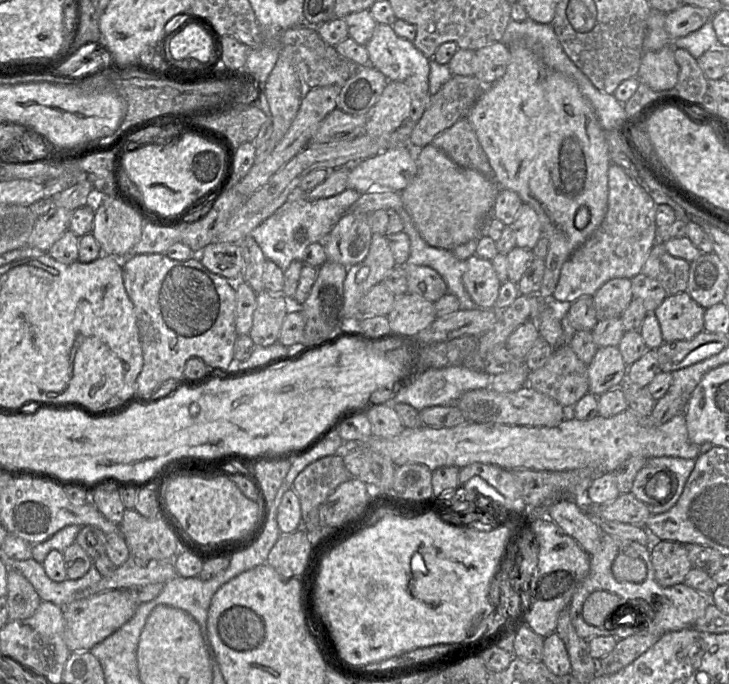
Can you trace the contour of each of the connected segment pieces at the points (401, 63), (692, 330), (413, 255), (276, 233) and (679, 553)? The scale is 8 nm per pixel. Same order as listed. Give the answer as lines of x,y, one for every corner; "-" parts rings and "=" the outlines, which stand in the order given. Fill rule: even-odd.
377,24
365,47
368,51
370,65
381,71
389,81
403,82
410,87
412,110
409,121
417,123
431,97
429,92
430,60
414,46
414,43
399,37
393,27
386,24
=
686,291
668,296
655,315
664,342
690,340
704,331
705,309
=
400,209
397,211
403,222
403,232
410,240
409,264
427,266
437,271
444,279
448,293
459,299
461,310
479,308
466,291
462,276
466,270
466,261
455,257
452,251
430,246
419,234
411,216
=
353,189
318,200
309,200
302,194
294,196
271,217
266,219
250,236
256,241
265,258
275,263
283,272
293,261
303,261
306,249
315,242
323,243
339,220
348,213
349,208
361,194
=
654,540
651,546
651,564
655,579
662,587
683,583
692,569
686,545
676,541

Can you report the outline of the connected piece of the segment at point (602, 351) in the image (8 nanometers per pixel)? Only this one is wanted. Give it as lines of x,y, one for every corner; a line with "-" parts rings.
617,346
598,348
588,366
589,393
599,397
625,383
628,366

